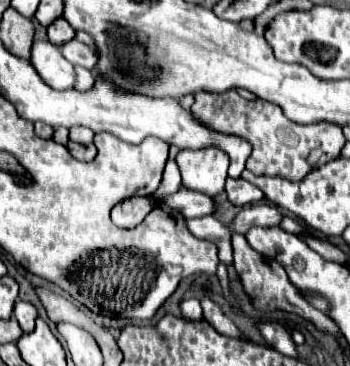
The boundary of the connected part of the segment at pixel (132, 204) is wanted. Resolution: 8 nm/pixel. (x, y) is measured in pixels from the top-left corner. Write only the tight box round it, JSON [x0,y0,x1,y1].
[111,197,153,229]

